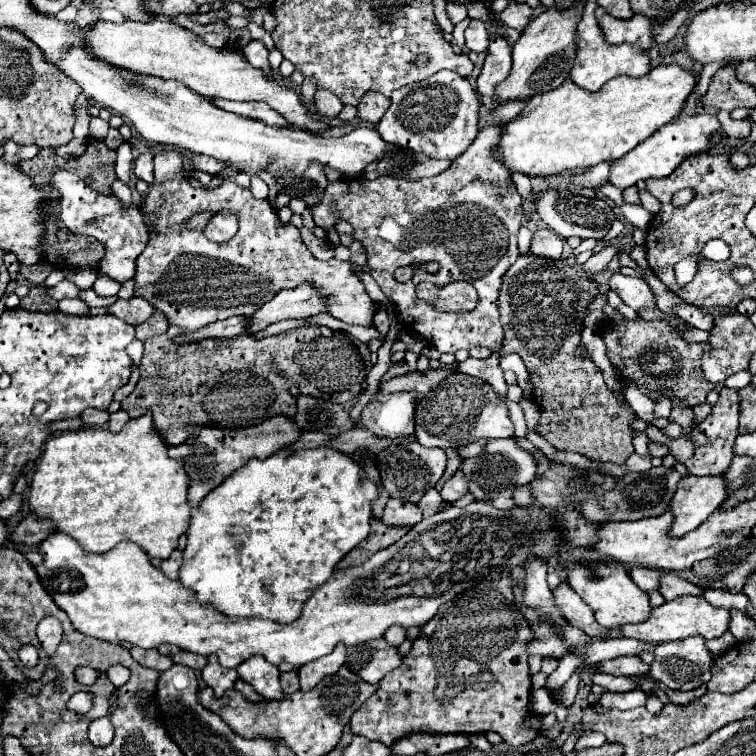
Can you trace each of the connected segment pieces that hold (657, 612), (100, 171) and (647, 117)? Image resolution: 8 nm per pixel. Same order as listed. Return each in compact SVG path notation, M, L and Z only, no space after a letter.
M680 597L676 601L668 601L660 607L652 609L652 617L644 623L638 625L622 625L620 633L622 637L634 637L640 641L674 641L674 639L686 639L690 635L702 635L704 639L714 639L720 637L730 625L730 611L712 607L710 603L704 601L704 597Z
M92 139L80 157L68 161L66 169L76 173L80 179L86 179L100 193L112 193L112 183L116 179L114 161L116 151L110 151L104 141Z
M678 65L654 67L644 77L614 77L596 93L580 89L570 79L566 79L560 87L528 99L522 113L502 127L500 141L492 149L492 153L510 173L518 171L528 177L552 177L560 173L570 173L574 169L590 169L602 161L624 157L640 141L648 139L662 125L670 123L680 113L686 97L692 91L692 73L680 69Z

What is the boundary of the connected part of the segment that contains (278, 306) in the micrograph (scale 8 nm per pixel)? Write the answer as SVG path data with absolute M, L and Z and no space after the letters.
M304 281L294 289L276 293L274 299L270 299L266 305L262 305L250 317L252 319L250 331L256 333L256 331L268 327L270 323L276 323L282 319L306 319L306 317L314 317L314 315L326 313L326 311L328 311L328 303L324 301L324 297L320 297L320 293L316 293L316 287L310 281Z

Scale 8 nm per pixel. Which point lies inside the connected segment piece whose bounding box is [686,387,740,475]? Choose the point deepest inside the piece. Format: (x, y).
(721, 426)

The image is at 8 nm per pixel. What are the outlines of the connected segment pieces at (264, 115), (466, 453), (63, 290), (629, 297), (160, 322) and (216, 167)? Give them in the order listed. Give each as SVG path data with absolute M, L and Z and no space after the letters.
M220 99L220 101L214 101L220 109L224 111L230 111L230 113L236 113L236 115L242 115L242 117L248 117L248 119L256 119L256 121L262 121L270 127L292 127L288 125L288 121L276 113L268 103L258 103L258 101L246 101L246 103L238 103L238 101L226 101L226 99Z
M488 439L472 441L472 443L464 445L464 447L458 447L458 455L460 455L460 459L466 461L468 457L478 457L478 455L482 453L482 449L484 449L484 443L488 443Z
M64 279L64 281L60 281L56 287L48 289L48 295L54 297L56 301L60 301L60 299L64 299L64 297L78 297L78 295L80 295L80 289L78 289L72 281Z
M616 271L610 277L610 289L614 293L618 293L620 299L626 305L630 305L634 311L638 311L640 307L656 305L650 287L642 279L638 279L638 277L626 277L620 271Z
M156 311L148 321L144 321L142 325L136 327L136 339L140 341L148 341L152 337L158 337L158 335L164 335L168 329L168 321L164 317L164 313Z
M194 155L192 157L192 163L194 163L196 169L206 171L206 173L212 173L212 175L216 175L216 173L220 173L220 171L226 169L224 161L216 161L214 157L208 157L208 155Z

